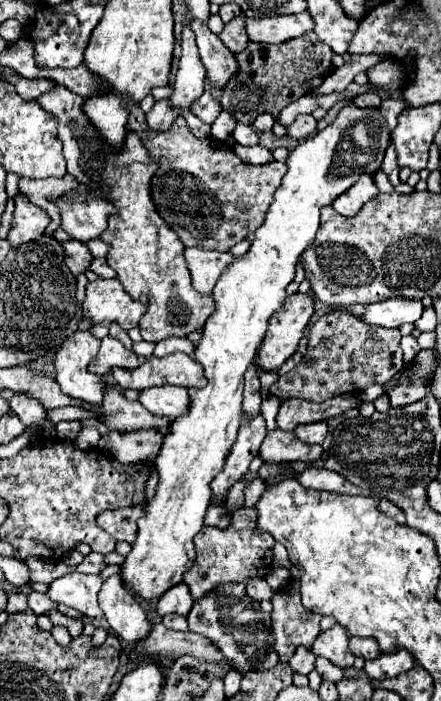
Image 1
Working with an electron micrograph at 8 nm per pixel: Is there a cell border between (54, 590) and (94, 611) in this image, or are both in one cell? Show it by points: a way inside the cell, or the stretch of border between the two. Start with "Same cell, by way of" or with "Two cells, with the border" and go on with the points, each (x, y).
Same cell, by way of (77, 590)

